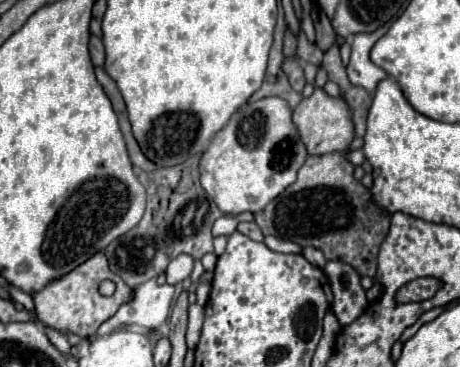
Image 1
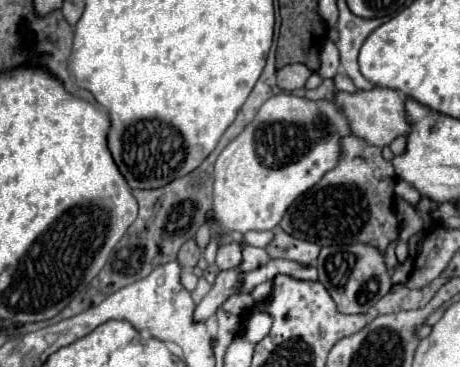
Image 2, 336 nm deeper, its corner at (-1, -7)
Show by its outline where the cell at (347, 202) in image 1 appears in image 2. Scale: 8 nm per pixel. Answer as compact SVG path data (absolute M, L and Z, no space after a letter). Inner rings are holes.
M345 136L341 138L339 164L291 204L279 226L291 236L319 246L361 242L385 254L389 244L399 238L399 224L393 214L393 184L393 166L381 156L381 150L355 136Z

